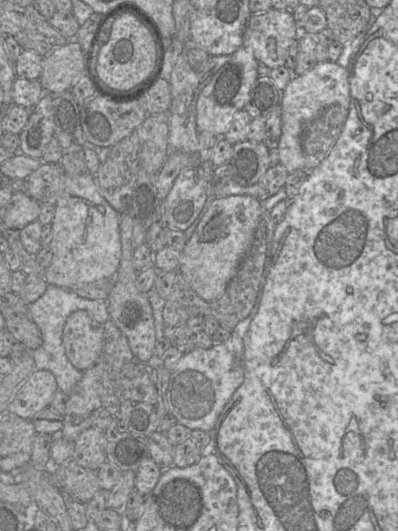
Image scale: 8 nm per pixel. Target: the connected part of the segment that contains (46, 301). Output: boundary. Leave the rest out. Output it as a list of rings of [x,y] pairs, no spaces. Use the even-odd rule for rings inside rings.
[[[48,285],[43,295],[28,305],[28,310],[42,334],[41,346],[32,351],[35,368],[52,372],[55,376],[58,390],[69,394],[82,378],[83,372],[75,368],[66,356],[62,343],[65,322],[73,312],[85,310],[97,323],[103,325],[110,319],[107,300],[83,298],[69,289]]]

